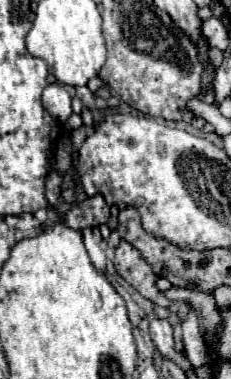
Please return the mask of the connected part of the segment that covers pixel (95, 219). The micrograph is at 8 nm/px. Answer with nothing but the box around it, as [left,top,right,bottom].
[64,196,110,230]

